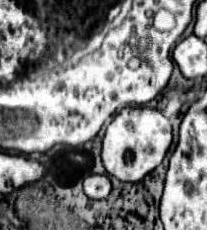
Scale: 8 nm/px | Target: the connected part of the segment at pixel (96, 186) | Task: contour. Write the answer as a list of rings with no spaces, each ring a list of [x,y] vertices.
[[[99,174],[87,176],[83,186],[85,186],[85,194],[93,200],[103,200],[111,192],[111,180],[107,176],[99,176]]]

